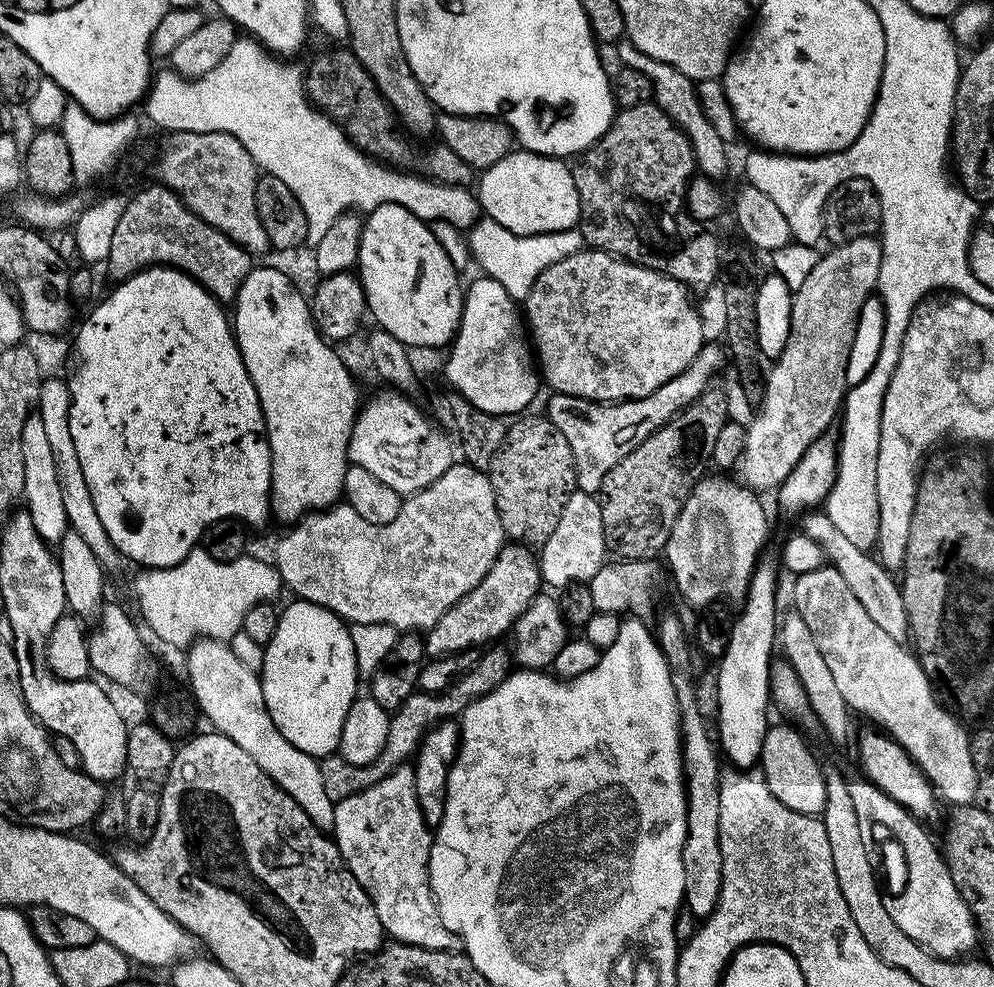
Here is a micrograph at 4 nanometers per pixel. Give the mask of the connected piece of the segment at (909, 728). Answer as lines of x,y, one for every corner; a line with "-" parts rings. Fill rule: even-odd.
821,566
801,572
795,577
796,602
794,608
800,612
802,618
810,628
810,633
817,639
818,649
822,652
839,693
853,713
861,712
874,720
885,733
897,741
909,753
921,772
928,777
932,787
941,797
949,800
952,806
968,806
977,799
976,771
972,757
969,729
964,729
942,705
936,701
932,693
933,681
930,679
919,659
911,651
904,649
901,641
890,638
882,626
877,626
874,618
866,614
866,606
850,594
850,586
846,586
846,578
838,574
838,570
831,566

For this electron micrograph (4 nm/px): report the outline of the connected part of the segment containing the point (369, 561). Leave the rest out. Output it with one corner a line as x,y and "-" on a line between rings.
463,462
453,463
452,467
446,470
446,474
442,474
442,478
430,482
430,486
426,486
421,492
411,493
401,503
400,513
398,518
394,518
394,522
386,522
385,524
366,522
366,518
362,518
362,514
358,514
358,510
354,510
348,503
337,502
330,508
325,508
319,512
309,512
308,515
301,516
289,528
292,529
276,544
274,563
276,572
280,575
281,585
287,591
289,588
293,592
291,594
293,597
308,600
311,604
317,604
323,608
329,608
335,616
339,616
349,625
389,624
398,630
433,628
438,622
438,618
442,618
442,614
446,614
446,610
450,610
450,606
454,606
454,602
458,602
463,596
470,594
470,590
474,590
474,586
478,586
478,582
482,582
482,578
486,578
490,566
494,566
500,549
506,543
502,522
499,521
498,506
495,504
494,490
487,471
473,468
472,465

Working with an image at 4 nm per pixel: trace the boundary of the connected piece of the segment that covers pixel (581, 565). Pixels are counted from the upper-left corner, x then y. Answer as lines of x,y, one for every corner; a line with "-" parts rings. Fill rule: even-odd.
579,490
572,492
558,518
558,526
554,526
554,534
546,538
546,542
538,552
543,583
547,587
549,584
549,589
563,590
569,584
588,582
606,563
607,552
608,543
604,540
599,499
591,492

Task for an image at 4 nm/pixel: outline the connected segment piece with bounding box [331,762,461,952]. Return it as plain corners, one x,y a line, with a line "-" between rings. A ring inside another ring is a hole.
405,762
376,785
336,802
331,831
344,865
366,890
385,933
396,939
393,941
435,952
455,952
461,947
460,935
446,930
428,884
428,851
434,836
430,828
428,832
416,797
416,776
417,769

